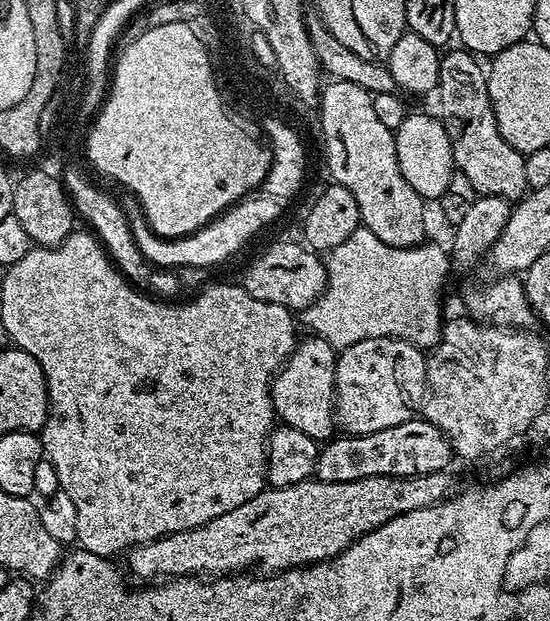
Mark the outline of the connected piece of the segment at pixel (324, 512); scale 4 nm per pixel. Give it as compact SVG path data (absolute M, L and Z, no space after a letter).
M448 471L438 473L426 473L425 475L411 475L410 477L366 477L362 481L342 481L341 483L324 483L315 477L307 479L298 485L286 485L285 487L269 486L260 491L258 497L250 497L246 505L238 505L238 509L230 509L230 513L222 513L222 517L214 517L214 521L206 521L206 525L198 525L194 529L186 529L182 533L170 533L161 539L155 539L149 543L139 543L136 547L127 552L128 567L137 575L140 581L160 581L165 577L231 577L237 573L247 572L248 567L257 567L260 573L279 573L282 571L292 571L295 567L308 567L311 563L327 563L336 555L343 553L354 540L360 539L366 533L386 525L399 515L410 513L414 509L429 507L435 503L443 503L445 499L453 494L451 474Z

